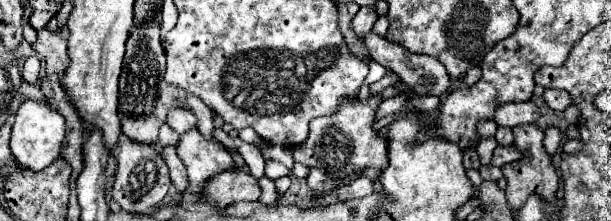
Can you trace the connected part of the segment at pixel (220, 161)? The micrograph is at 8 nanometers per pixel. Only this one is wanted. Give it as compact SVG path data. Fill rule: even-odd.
M198 130L182 134L176 148L180 160L188 170L190 186L186 192L190 192L194 198L204 194L204 186L210 178L236 168L232 156L224 150L224 146L204 140Z

